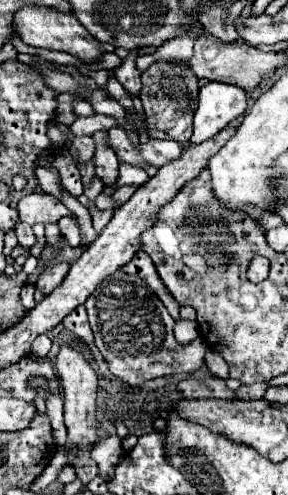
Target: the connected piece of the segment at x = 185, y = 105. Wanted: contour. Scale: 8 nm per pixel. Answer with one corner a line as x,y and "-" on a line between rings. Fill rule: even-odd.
157,61
153,63
145,73
141,73
141,101
143,101
143,111
147,113
147,119
151,121
151,137
155,139
173,139
179,143
185,143
191,139
193,131
193,115
195,107
199,103
199,85
197,77
193,75
191,69
187,69
185,61

